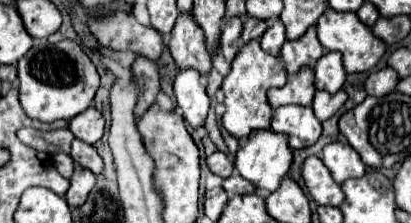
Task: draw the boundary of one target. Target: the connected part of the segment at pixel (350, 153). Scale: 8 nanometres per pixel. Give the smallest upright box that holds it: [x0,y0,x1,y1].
[323,141,367,183]

